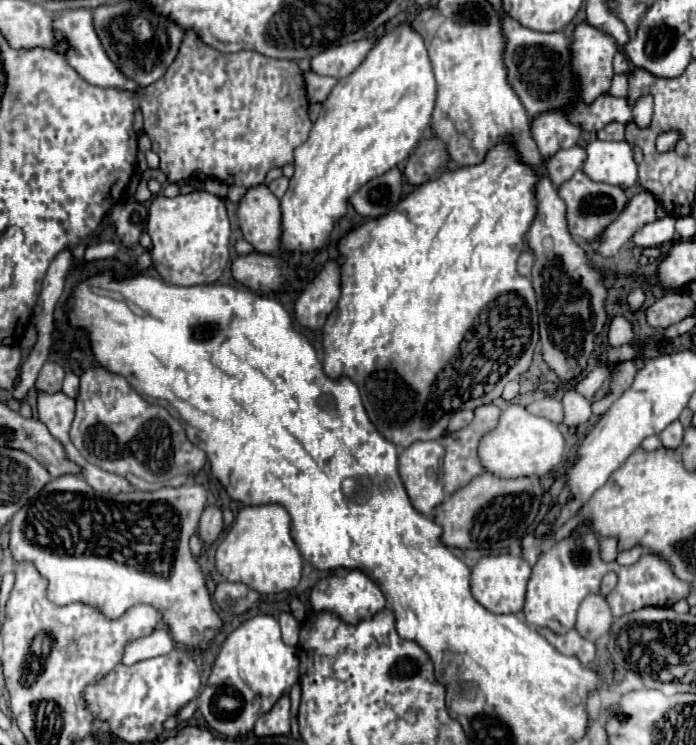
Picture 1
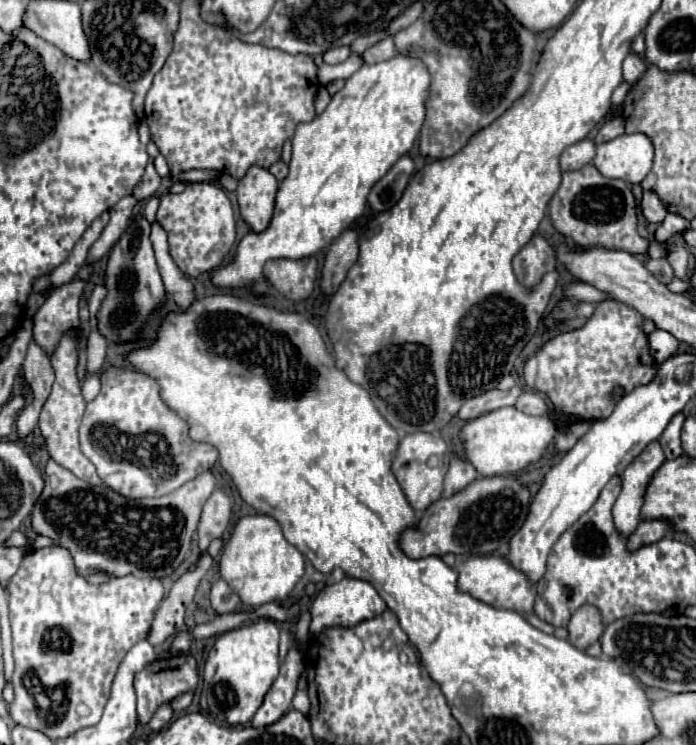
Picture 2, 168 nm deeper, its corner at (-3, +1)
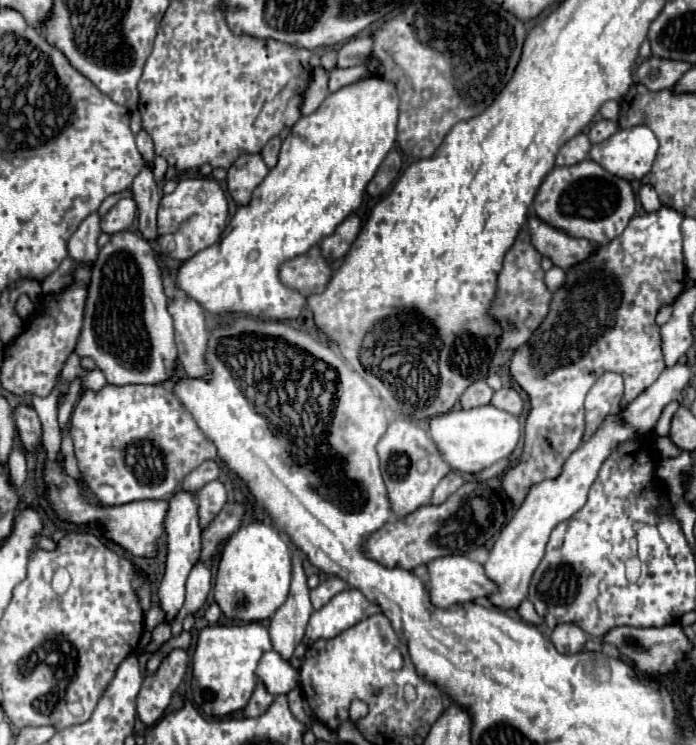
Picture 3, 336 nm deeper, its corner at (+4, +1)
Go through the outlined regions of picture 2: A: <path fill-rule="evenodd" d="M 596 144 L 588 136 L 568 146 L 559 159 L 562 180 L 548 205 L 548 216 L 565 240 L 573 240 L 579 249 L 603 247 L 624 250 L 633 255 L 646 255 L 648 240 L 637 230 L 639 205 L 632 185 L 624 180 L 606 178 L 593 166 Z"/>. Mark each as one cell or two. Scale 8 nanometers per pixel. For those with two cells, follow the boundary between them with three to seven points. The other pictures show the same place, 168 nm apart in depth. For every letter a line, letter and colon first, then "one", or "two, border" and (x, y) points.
A: two, border (591, 163), (589, 162), (578, 169), (562, 173)

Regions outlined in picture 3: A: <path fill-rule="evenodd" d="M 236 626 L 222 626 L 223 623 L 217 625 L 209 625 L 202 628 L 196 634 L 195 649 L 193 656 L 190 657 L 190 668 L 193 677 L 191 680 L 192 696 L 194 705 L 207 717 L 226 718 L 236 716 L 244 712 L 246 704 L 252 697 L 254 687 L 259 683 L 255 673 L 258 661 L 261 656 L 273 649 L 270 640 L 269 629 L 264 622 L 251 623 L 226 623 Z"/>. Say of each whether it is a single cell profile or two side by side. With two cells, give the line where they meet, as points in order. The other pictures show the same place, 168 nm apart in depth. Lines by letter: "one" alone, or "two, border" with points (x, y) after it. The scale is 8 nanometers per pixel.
A: one

